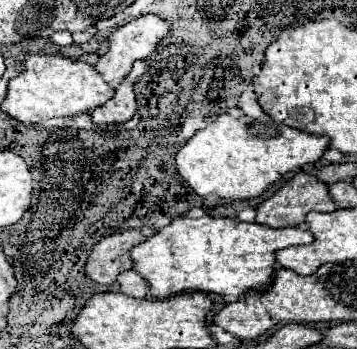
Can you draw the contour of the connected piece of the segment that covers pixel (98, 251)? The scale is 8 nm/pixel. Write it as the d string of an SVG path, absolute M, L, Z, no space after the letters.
M138 231L112 233L100 239L86 259L86 265L84 265L86 277L100 285L112 285L118 273L132 269L128 251L142 241L144 241L144 235Z

